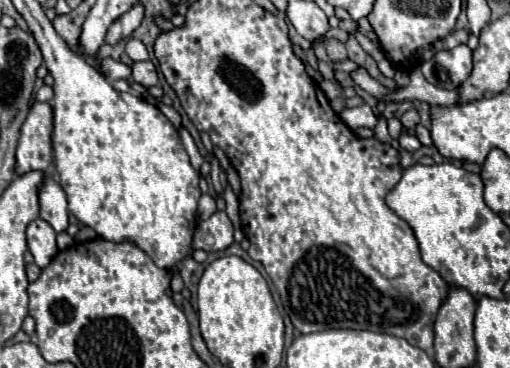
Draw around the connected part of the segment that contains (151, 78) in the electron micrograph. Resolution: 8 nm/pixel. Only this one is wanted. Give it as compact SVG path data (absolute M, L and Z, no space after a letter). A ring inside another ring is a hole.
M144 60L144 62L134 62L132 64L132 78L142 84L144 88L150 88L150 86L156 86L158 84L158 76L156 76L156 68L150 60Z

